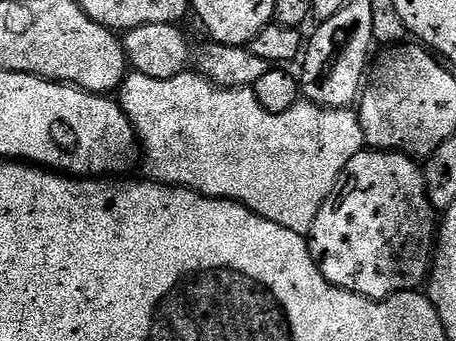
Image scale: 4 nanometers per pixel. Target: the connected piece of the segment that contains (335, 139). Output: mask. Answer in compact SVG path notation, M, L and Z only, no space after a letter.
M194 70L176 78L153 80L137 74L127 75L120 89L124 114L138 131L149 179L159 184L188 188L211 200L231 200L243 204L260 218L306 236L314 228L320 206L334 194L334 187L348 162L363 151L366 139L357 111L350 108L322 108L299 102L284 114L272 114L256 102L253 87L222 88Z

